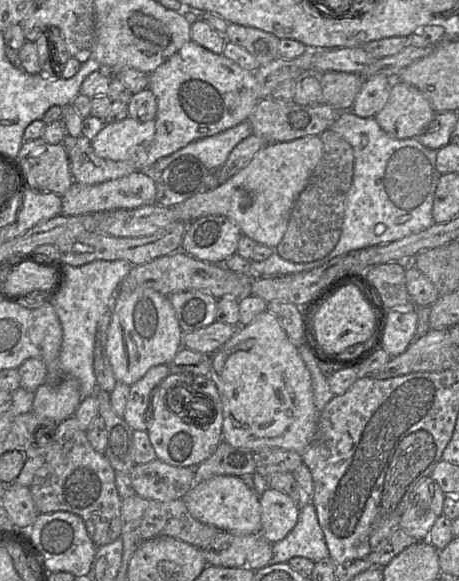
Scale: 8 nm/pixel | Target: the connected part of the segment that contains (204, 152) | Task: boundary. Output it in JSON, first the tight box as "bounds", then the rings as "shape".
{"bounds":[152,120,253,175],"shape":[[[247,120],[218,134],[195,140],[176,152],[157,160],[152,167],[152,174],[157,175],[171,162],[184,155],[195,156],[210,171],[218,170],[226,162],[233,149],[252,134],[253,127]]]}

